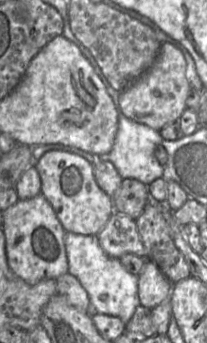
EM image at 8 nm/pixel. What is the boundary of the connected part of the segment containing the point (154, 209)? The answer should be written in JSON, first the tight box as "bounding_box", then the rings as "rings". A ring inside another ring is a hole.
{"bounding_box":[136,201,191,284],"rings":[[[149,201],[136,219],[136,225],[147,259],[153,261],[166,278],[175,284],[191,276],[190,268],[173,242],[160,204],[165,203]]]}

